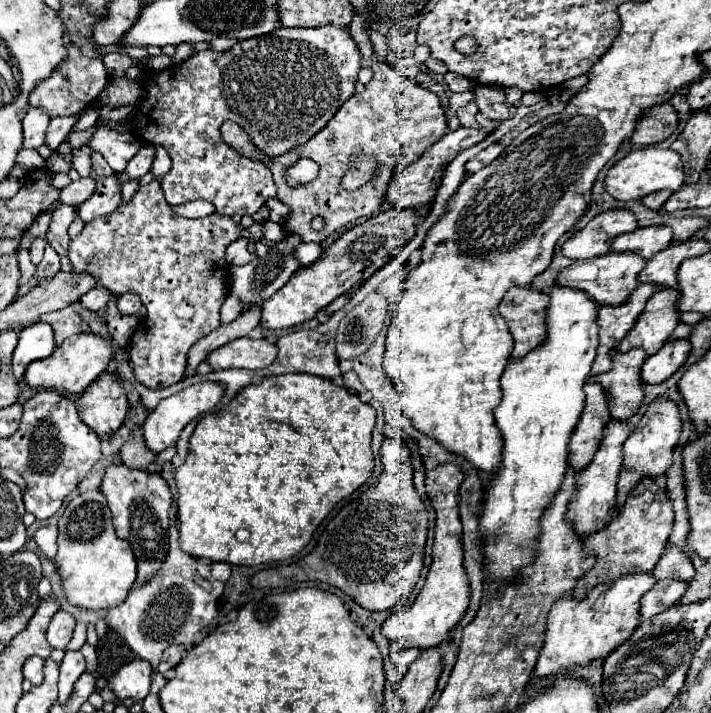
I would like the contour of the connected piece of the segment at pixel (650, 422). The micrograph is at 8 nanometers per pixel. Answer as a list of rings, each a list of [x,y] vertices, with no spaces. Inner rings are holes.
[[[660,396],[648,404],[644,416],[640,418],[640,424],[634,428],[634,432],[624,442],[624,462],[622,462],[622,472],[620,472],[620,480],[618,480],[618,494],[616,494],[618,508],[624,504],[628,492],[638,484],[640,478],[644,478],[644,476],[656,478],[658,474],[666,474],[666,470],[672,464],[672,450],[680,440],[680,432],[682,432],[680,410],[674,400]]]

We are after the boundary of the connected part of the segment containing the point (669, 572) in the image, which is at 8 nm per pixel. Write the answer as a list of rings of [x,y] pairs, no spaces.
[[[668,548],[668,552],[658,560],[656,568],[652,570],[652,574],[658,578],[658,580],[664,580],[664,578],[678,578],[678,580],[684,580],[684,582],[690,582],[694,578],[694,568],[692,568],[692,562],[690,558],[678,550],[678,548]]]

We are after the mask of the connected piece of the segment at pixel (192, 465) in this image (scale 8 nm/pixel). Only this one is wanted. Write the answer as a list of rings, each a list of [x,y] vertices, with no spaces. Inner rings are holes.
[[[310,374],[268,376],[246,386],[224,410],[202,416],[190,436],[186,462],[176,470],[180,548],[196,558],[256,566],[296,556],[332,508],[374,472],[370,434],[376,410],[332,380]]]

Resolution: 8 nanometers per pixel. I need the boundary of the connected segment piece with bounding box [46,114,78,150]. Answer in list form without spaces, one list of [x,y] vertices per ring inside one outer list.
[[[78,114],[64,116],[64,118],[52,118],[48,126],[48,134],[46,134],[46,146],[50,150],[56,150],[62,144],[62,140],[68,136],[68,132],[72,130],[76,120],[78,120]]]

